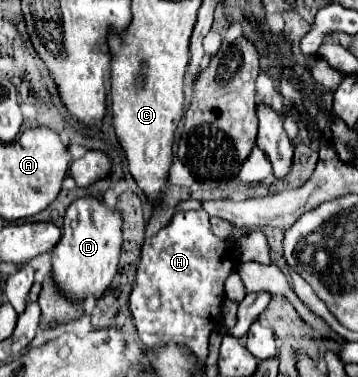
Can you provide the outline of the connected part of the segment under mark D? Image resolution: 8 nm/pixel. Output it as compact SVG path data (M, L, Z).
M92 195L80 197L66 209L62 237L56 245L56 249L52 251L54 281L58 283L60 291L72 299L86 299L88 295L100 297L118 271L120 249L122 249L122 215L120 215L120 211L114 207L106 207L102 203L102 199L98 199L98 197L92 197Z

